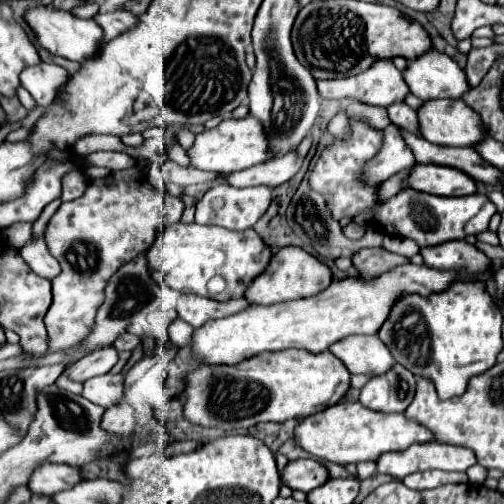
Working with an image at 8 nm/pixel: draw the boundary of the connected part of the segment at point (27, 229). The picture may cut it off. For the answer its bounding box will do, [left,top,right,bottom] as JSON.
[4,223,32,249]

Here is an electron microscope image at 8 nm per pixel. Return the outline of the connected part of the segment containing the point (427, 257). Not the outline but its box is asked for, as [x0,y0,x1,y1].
[420,239,490,273]

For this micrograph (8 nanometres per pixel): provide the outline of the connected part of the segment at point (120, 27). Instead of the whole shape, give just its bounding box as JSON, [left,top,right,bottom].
[94,11,138,43]

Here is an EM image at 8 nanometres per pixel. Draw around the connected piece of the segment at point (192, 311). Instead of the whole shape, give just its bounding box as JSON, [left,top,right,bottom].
[176,295,250,329]

